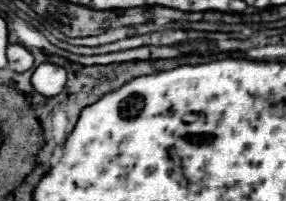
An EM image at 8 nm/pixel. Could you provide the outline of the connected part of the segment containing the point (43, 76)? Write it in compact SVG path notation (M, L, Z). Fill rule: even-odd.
M49 62L37 66L33 76L31 76L33 88L39 94L43 94L43 96L57 96L57 94L61 94L61 90L65 88L65 82L67 82L65 68L49 64Z

